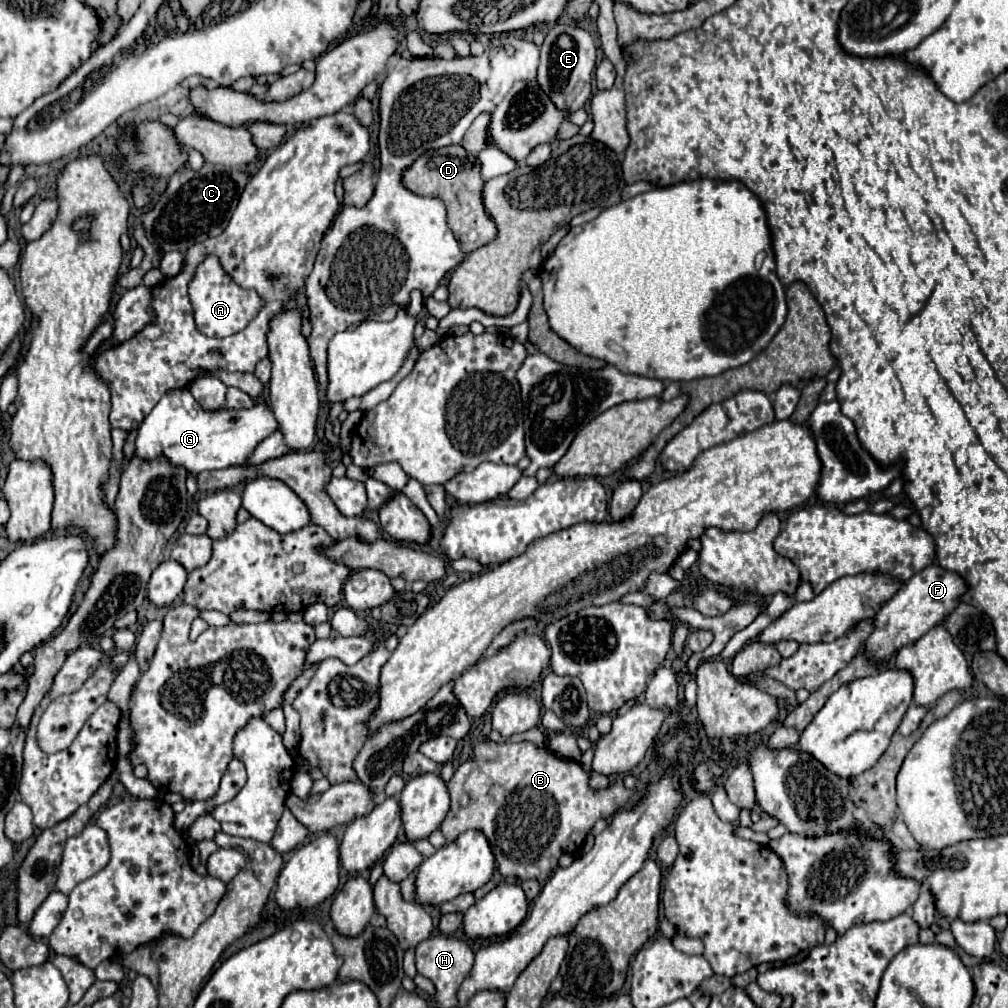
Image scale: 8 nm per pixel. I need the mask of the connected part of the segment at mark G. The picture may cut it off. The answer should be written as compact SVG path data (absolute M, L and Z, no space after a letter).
M176 388L166 392L154 410L144 418L136 436L136 454L146 460L164 454L172 460L172 464L184 464L188 472L198 474L204 470L248 464L254 448L276 430L276 416L264 402L254 402L254 406L240 410L206 410L194 400L188 388Z

